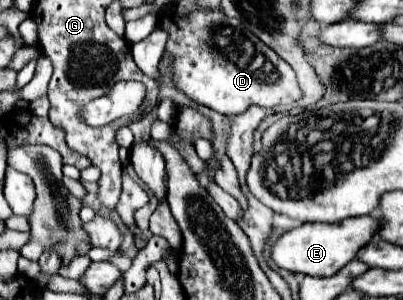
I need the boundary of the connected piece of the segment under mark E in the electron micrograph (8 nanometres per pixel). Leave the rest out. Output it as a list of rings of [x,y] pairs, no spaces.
[[[372,216],[346,218],[334,224],[300,224],[294,230],[284,232],[270,248],[270,258],[278,268],[300,272],[308,276],[334,276],[342,266],[356,258],[356,252],[372,240],[380,222]]]

